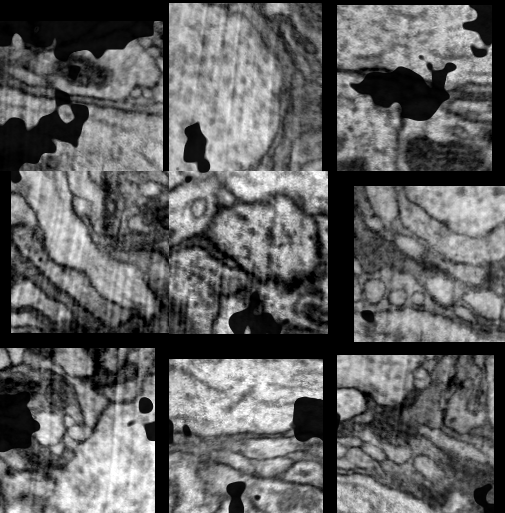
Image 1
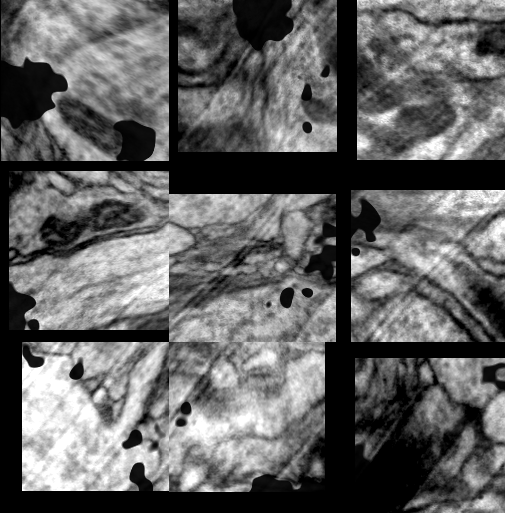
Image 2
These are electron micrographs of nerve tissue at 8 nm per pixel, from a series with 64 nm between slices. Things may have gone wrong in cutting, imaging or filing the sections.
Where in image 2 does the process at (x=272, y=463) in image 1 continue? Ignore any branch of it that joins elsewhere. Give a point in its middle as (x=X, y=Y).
(x=381, y=284)

